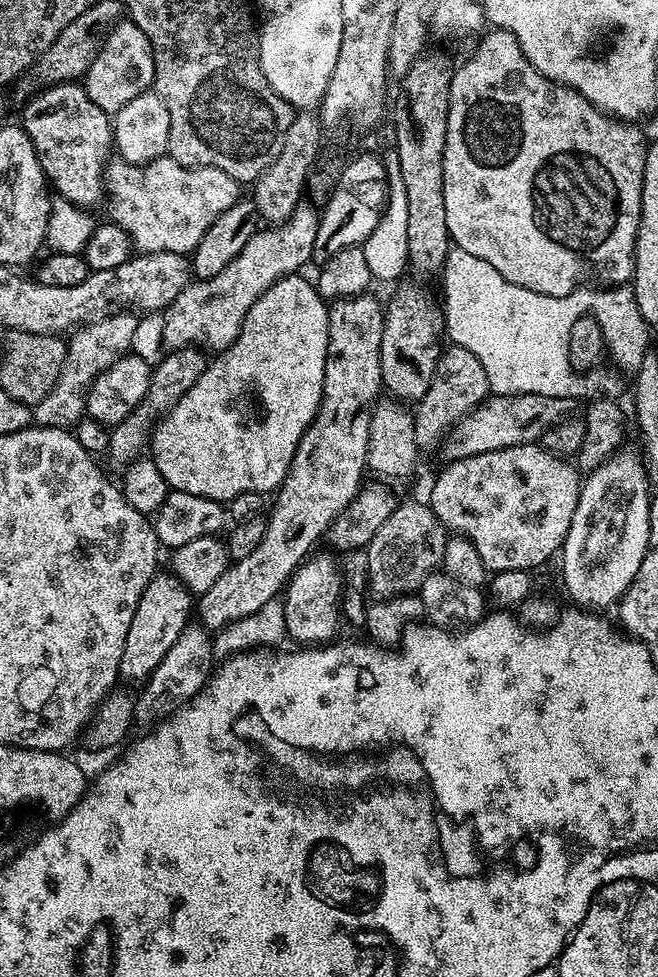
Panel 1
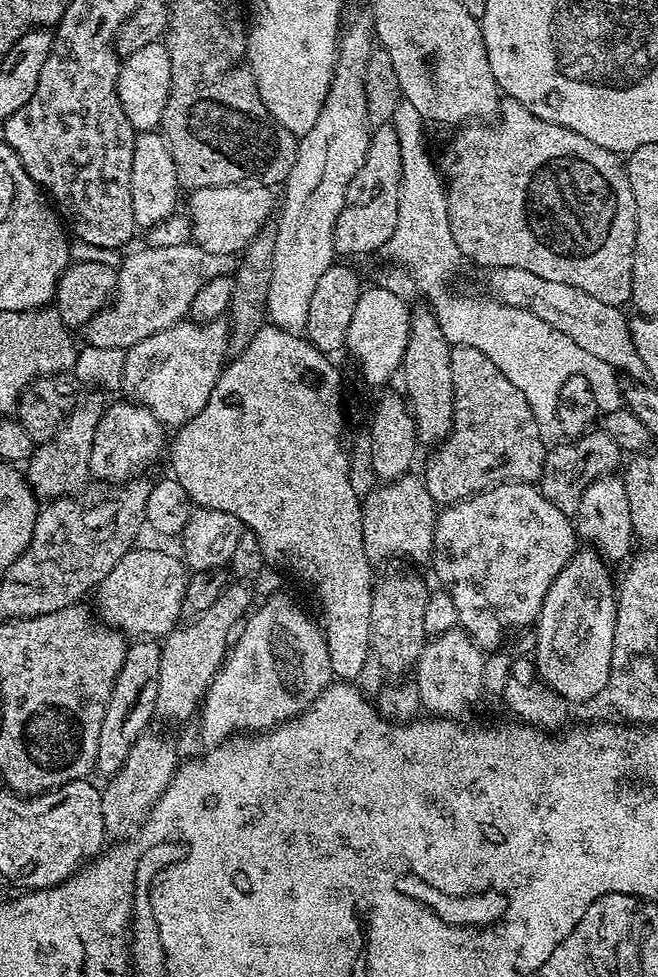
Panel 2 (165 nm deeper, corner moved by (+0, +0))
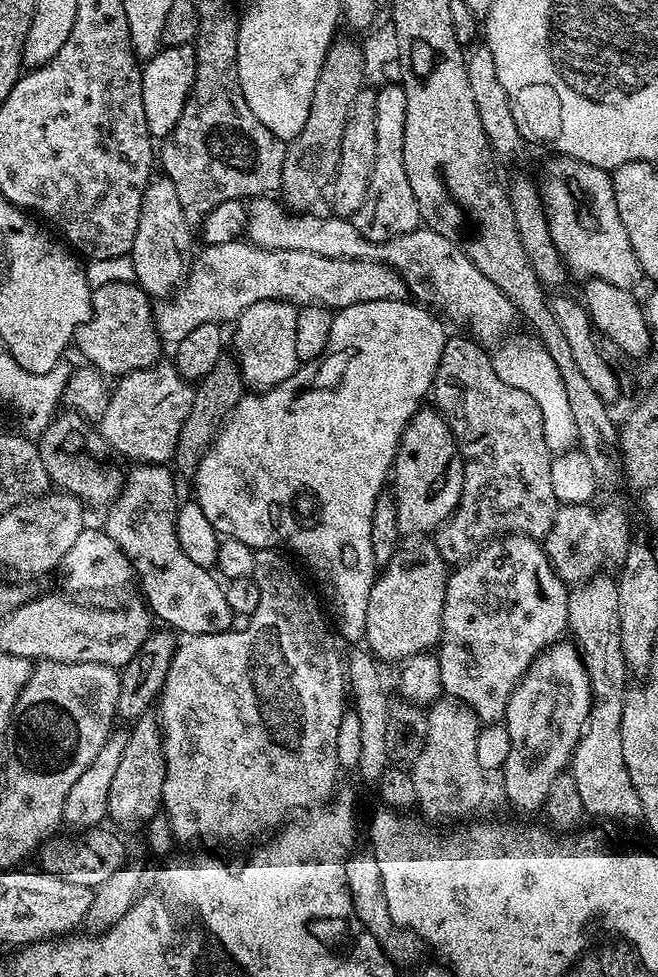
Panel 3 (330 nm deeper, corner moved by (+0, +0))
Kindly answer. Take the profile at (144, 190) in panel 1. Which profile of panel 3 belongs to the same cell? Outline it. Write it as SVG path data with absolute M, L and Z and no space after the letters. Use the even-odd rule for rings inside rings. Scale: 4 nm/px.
M256 198L247 205L248 224L246 236L251 243L258 248L273 248L274 250L310 250L310 254L322 254L328 258L342 258L343 260L376 260L378 263L388 264L404 280L407 291L415 297L417 301L431 306L433 309L441 308L452 320L457 320L460 324L465 324L467 331L475 339L485 346L495 345L503 341L506 334L512 328L512 323L518 320L517 307L512 304L510 298L494 286L486 275L482 274L469 258L454 242L442 234L436 233L427 226L421 226L412 232L402 234L393 240L387 240L379 244L370 242L356 228L351 219L337 216L308 216L312 214L297 214L289 210L279 199L276 198Z

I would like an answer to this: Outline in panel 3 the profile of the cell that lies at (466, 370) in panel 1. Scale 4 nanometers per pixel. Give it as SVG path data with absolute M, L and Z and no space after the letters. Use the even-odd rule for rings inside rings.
M449 335L438 362L436 378L432 381L432 392L436 396L435 407L447 420L464 456L462 498L458 502L456 513L434 533L436 549L449 566L459 566L464 561L471 560L481 546L497 538L513 534L533 538L547 537L550 526L554 526L558 507L554 485L550 483L550 466L554 454L546 446L542 410L538 410L538 402L534 402L526 390L517 390L502 382L502 378L498 378L498 370L494 370L492 357L485 345L471 335L463 335Z

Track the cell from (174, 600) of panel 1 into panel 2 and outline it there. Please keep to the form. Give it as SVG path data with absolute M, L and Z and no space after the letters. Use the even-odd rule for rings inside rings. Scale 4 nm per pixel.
M140 638L129 643L126 658L122 658L122 670L118 670L118 678L114 678L114 690L110 690L110 702L106 702L106 718L102 718L102 730L98 734L95 771L101 772L104 778L115 776L122 762L126 762L126 754L130 754L130 746L134 746L134 742L138 742L138 738L149 731L148 723L156 716L158 702L158 666L162 666L162 654L160 644L155 639Z

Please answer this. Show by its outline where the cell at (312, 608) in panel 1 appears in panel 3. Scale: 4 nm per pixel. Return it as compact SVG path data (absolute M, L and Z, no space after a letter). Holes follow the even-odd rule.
M407 299L358 302L354 306L339 309L332 317L330 342L326 346L324 355L319 360L301 363L296 373L286 378L286 382L278 382L278 386L263 389L259 394L244 395L235 410L228 415L228 421L224 423L204 457L200 459L200 465L197 466L194 477L196 504L202 506L206 518L210 518L210 526L214 526L214 530L221 537L246 542L246 546L250 546L253 550L275 548L287 550L289 553L297 552L316 571L316 576L324 583L324 592L328 595L329 602L332 603L332 612L336 615L335 631L341 637L344 635L348 640L356 640L352 642L364 640L366 602L370 598L372 583L376 581L378 575L377 566L372 560L372 543L370 542L374 506L377 498L381 496L389 483L392 463L396 461L396 451L400 445L404 427L408 425L412 415L425 403L424 395L432 392L432 381L436 378L444 343L449 337L449 333L444 332L443 326L431 316L433 313L427 307L416 302L408 303Z

